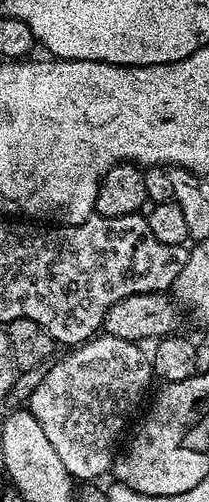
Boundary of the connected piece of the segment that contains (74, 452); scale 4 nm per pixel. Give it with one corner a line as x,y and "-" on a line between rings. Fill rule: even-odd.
105,334
94,339
94,348
90,352
74,352
64,366
66,378
62,392
54,392
48,386
37,388
30,394
28,411
34,415
36,422
44,429
48,442
59,455
61,462
67,467
70,476
80,482
94,482
98,477
111,471
114,461
114,449
126,423
134,416
134,411
142,404
146,391
152,381
152,360
141,352
135,341
127,340
126,348
122,348
124,338
112,338

